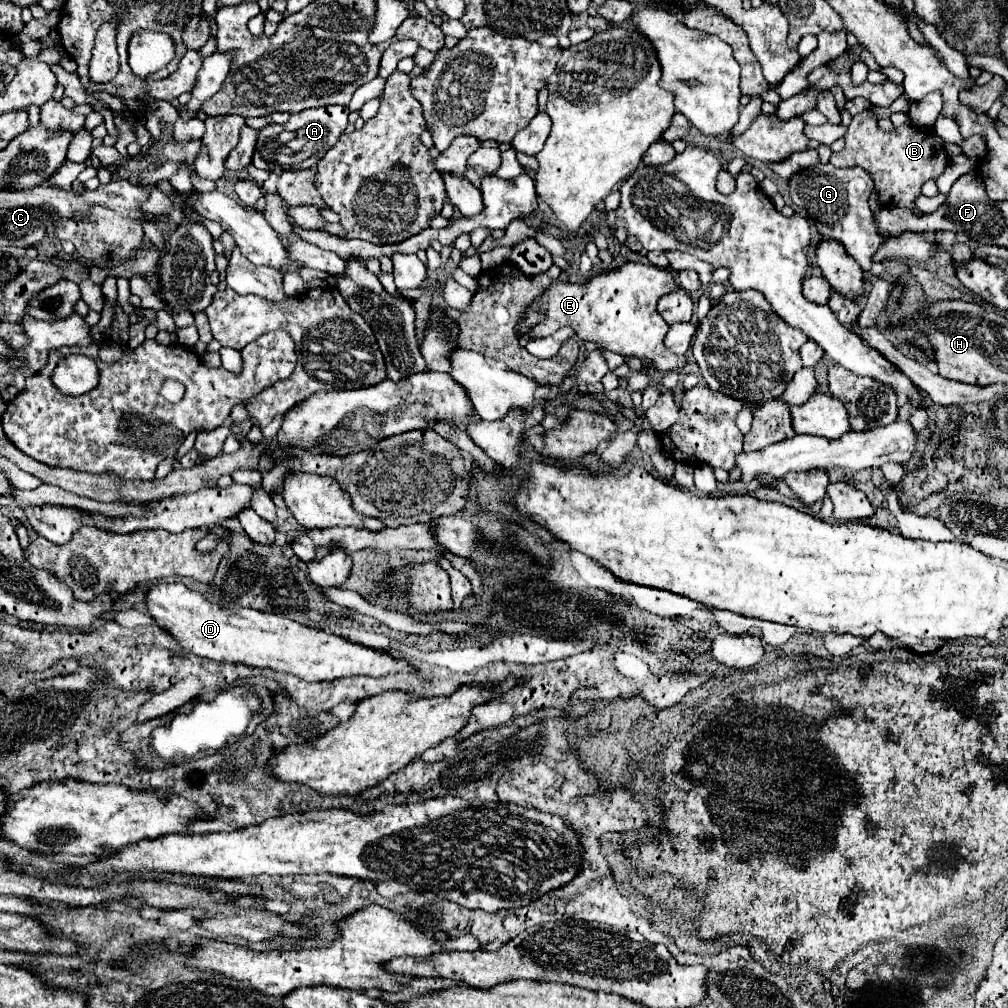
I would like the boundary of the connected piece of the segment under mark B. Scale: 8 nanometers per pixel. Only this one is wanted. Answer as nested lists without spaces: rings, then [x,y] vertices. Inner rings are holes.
[[[864,110],[852,118],[846,134],[846,148],[830,158],[832,166],[848,168],[860,166],[874,180],[874,190],[878,200],[884,206],[898,208],[914,208],[914,198],[920,196],[920,186],[928,180],[936,180],[944,168],[948,166],[948,154],[944,150],[944,140],[936,136],[932,130],[920,128],[894,128],[892,132],[884,132],[878,128],[876,114],[872,110]]]

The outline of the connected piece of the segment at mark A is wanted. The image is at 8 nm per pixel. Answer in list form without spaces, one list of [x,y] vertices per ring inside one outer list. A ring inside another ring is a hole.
[[[328,106],[328,108],[312,108],[298,114],[292,114],[286,124],[266,124],[258,130],[258,144],[256,154],[252,156],[252,164],[262,170],[300,170],[300,168],[314,168],[320,156],[328,148],[332,148],[338,136],[348,126],[348,106]],[[282,132],[294,132],[294,138],[288,142],[280,142],[278,136]]]

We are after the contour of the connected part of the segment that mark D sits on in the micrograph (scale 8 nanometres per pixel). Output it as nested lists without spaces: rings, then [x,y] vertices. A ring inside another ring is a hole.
[[[180,582],[152,584],[146,592],[144,604],[156,624],[168,630],[168,634],[182,646],[182,650],[216,662],[272,668],[294,674],[308,682],[336,680],[344,676],[376,678],[390,672],[414,672],[414,668],[402,660],[394,660],[388,654],[380,654],[342,636],[302,626],[286,616],[268,614],[252,608],[226,610],[220,604],[206,600],[202,594],[188,590]]]

